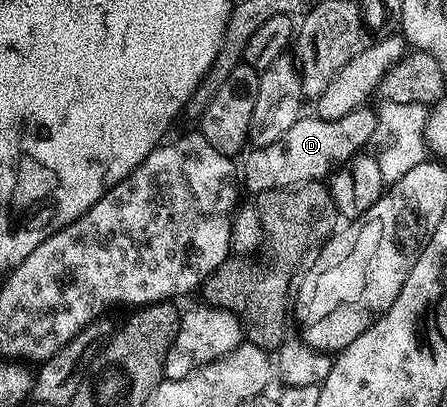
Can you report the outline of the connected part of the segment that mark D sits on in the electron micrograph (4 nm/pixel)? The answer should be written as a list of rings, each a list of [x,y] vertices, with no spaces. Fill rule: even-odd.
[[[363,106],[344,114],[344,118],[335,120],[321,120],[317,114],[303,115],[302,119],[280,138],[280,142],[272,142],[272,146],[251,151],[250,157],[246,160],[246,181],[245,187],[260,188],[267,191],[270,188],[287,188],[289,184],[303,184],[309,180],[322,180],[338,171],[339,168],[349,165],[363,150],[362,147],[368,145],[374,139],[374,132],[379,126],[379,117],[376,112],[370,109],[370,106]]]

